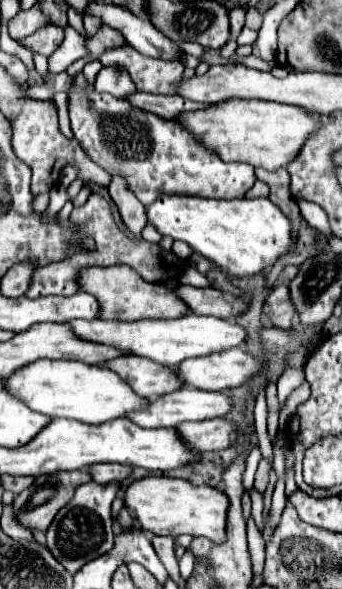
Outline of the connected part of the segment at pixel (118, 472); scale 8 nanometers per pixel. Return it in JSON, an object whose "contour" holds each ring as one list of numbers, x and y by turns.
{"contour":[[90,465,88,473,96,483,112,483,122,481,130,475,130,465]]}

